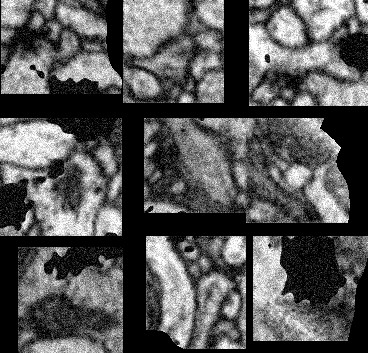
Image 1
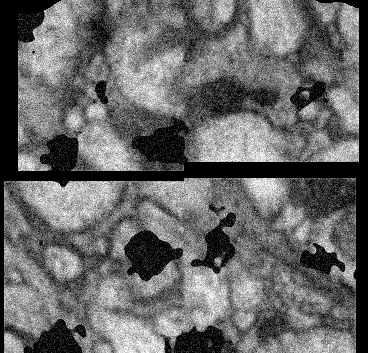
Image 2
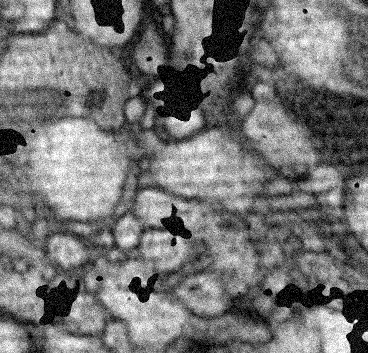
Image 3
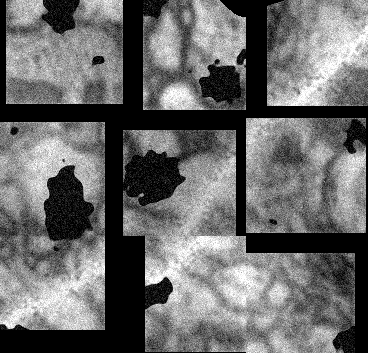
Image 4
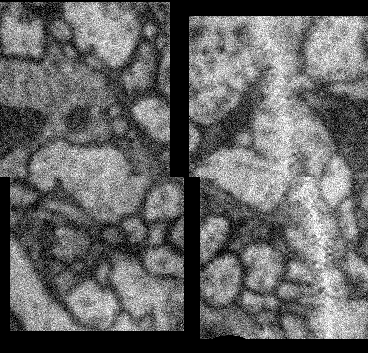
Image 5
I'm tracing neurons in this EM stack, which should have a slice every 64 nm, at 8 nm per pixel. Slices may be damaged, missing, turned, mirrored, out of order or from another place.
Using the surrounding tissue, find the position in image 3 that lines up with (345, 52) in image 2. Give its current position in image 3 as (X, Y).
(178, 37)

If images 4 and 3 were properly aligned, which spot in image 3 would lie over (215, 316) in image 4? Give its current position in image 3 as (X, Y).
(186, 328)

